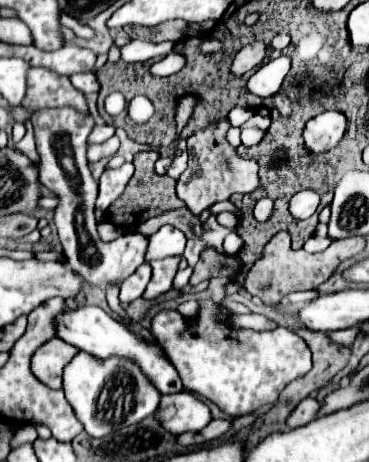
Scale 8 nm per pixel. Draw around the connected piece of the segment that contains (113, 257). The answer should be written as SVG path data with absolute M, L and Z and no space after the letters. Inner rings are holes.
M72 106L42 108L38 112L32 112L32 124L36 132L36 148L40 154L40 180L60 198L54 224L60 234L64 254L66 258L70 258L70 268L78 272L90 286L108 286L112 282L122 282L140 264L144 264L148 236L140 232L126 232L112 242L102 242L96 234L92 208L98 196L98 182L92 178L86 160L86 138L94 128L92 114L76 110ZM64 158L70 158L70 166L64 164Z

